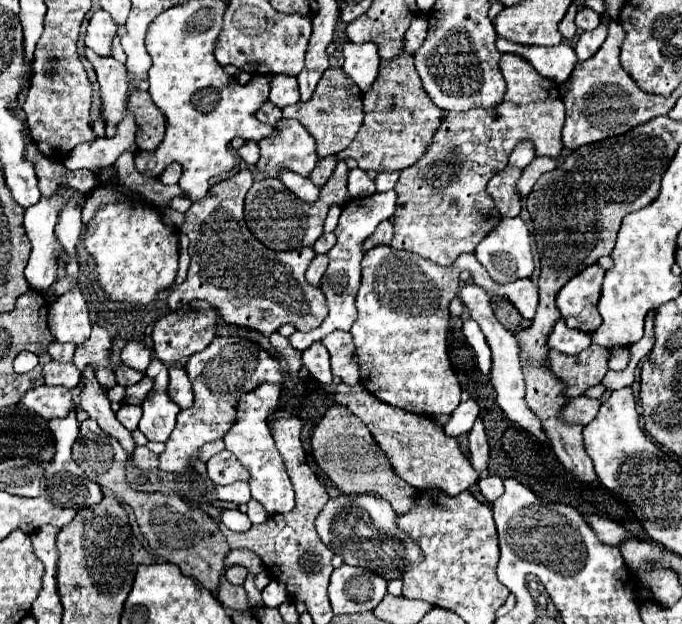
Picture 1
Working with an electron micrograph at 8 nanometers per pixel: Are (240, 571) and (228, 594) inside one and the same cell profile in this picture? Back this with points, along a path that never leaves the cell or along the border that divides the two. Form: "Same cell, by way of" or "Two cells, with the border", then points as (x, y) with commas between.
Two cells, with the border (225, 575), (225, 578), (231, 584), (243, 585)

